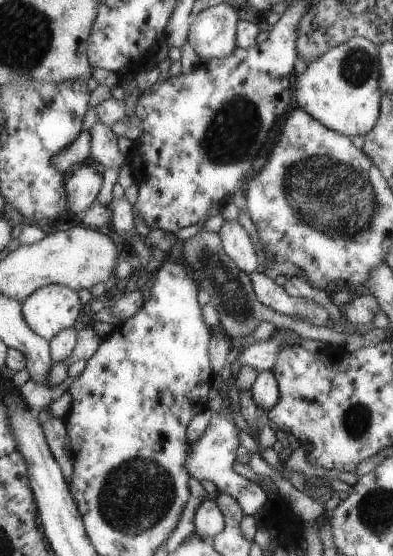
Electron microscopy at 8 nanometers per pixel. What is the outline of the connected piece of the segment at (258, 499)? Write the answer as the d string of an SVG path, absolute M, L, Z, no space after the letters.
M223 407L218 413L213 413L203 435L192 441L186 470L193 479L211 482L216 486L218 494L225 494L236 500L244 515L253 515L260 510L260 506L266 505L267 496L258 484L250 483L232 470L232 461L237 451L241 449L238 444L237 430L232 421L232 412L227 407Z

